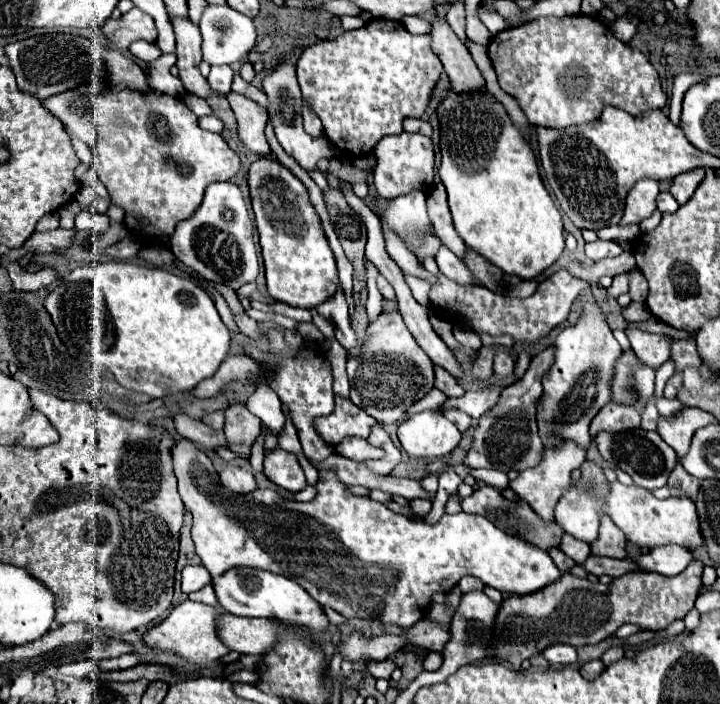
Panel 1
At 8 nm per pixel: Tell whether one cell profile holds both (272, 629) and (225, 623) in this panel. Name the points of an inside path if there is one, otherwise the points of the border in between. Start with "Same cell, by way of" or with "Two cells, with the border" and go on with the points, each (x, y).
Same cell, by way of (248, 628)

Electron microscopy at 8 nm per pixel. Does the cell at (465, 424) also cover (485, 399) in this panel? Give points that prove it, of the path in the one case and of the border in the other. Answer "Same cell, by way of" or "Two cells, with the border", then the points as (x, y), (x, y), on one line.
Two cells, with the border (444, 412), (445, 410), (457, 409), (463, 411), (464, 413), (467, 413), (470, 417), (473, 417), (473, 420), (475, 422)

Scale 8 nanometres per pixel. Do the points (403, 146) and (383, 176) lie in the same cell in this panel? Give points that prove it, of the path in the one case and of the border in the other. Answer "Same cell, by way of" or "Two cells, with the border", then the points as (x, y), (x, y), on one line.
Same cell, by way of (401, 158), (379, 172)

